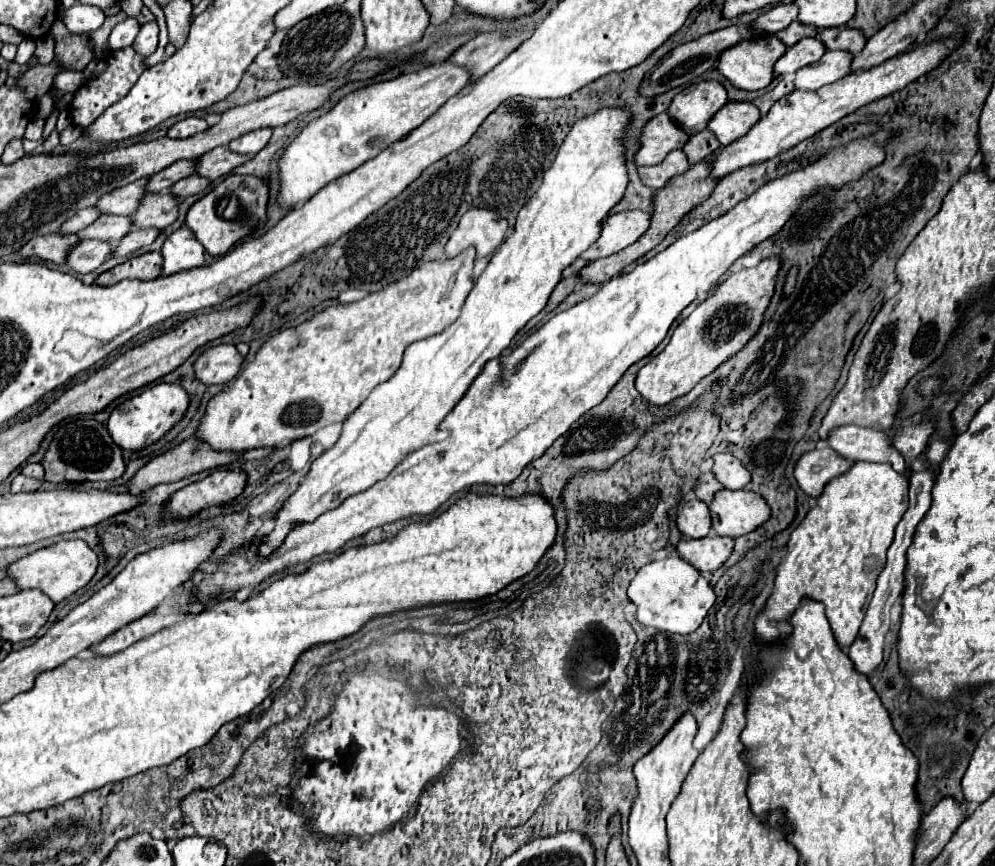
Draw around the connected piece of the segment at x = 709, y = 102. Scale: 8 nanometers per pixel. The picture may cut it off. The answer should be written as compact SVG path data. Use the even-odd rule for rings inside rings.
M699 82L681 90L667 114L687 134L705 130L709 118L727 102L727 90L719 82Z

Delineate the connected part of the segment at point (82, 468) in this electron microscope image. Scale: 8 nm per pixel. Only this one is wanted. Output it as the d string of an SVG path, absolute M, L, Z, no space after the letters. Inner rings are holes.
M91 416L63 420L55 428L41 464L45 468L45 480L53 484L85 482L85 480L115 480L125 472L121 448L111 440L107 428L101 422L93 420Z

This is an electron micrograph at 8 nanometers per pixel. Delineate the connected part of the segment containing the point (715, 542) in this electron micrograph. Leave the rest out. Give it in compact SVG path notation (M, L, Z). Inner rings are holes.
M705 536L697 540L679 540L677 554L699 572L717 570L731 554L733 540L723 536Z

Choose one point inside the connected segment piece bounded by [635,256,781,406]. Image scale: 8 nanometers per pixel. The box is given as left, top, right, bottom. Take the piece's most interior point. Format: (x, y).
(720, 327)

